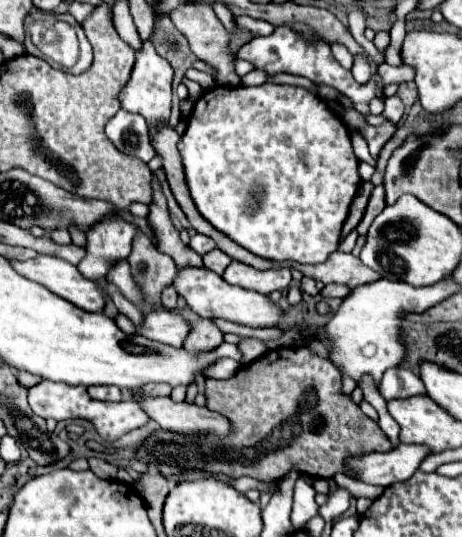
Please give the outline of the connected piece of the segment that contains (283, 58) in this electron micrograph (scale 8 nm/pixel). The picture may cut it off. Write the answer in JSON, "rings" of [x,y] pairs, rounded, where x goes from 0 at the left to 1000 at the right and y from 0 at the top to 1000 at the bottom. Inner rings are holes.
{"rings":[[[600,48],[591,56],[591,63],[582,67],[552,67],[548,74],[539,74],[535,82],[526,82],[513,97],[509,108],[535,112],[539,119],[552,123],[552,130],[569,130],[578,142],[595,142],[595,138],[639,138],[639,142],[660,142],[673,153],[690,156],[690,160],[716,160],[725,168],[734,168],[738,175],[747,175],[768,205],[786,216],[799,216],[799,190],[816,179],[816,145],[799,145],[794,156],[777,156],[755,130],[747,130],[716,101],[712,82],[703,74],[686,74],[686,78],[660,78],[660,71],[652,71],[652,63],[634,63],[634,56],[626,56],[621,48]]]}

